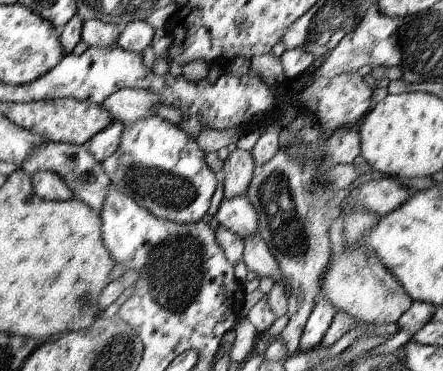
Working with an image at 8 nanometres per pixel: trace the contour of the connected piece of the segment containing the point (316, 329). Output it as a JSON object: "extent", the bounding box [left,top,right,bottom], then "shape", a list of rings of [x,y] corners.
{"extent":[298,296,336,353],"shape":[[[323,296],[321,298],[321,302],[311,311],[305,323],[298,353],[317,349],[334,319],[336,306],[333,306],[329,299],[325,299]]]}

